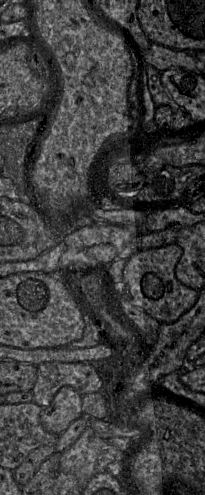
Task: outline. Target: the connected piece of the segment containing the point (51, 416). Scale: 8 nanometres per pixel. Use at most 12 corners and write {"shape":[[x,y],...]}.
{"shape":[[62,386],[40,422],[60,435],[82,415],[82,395]]}

